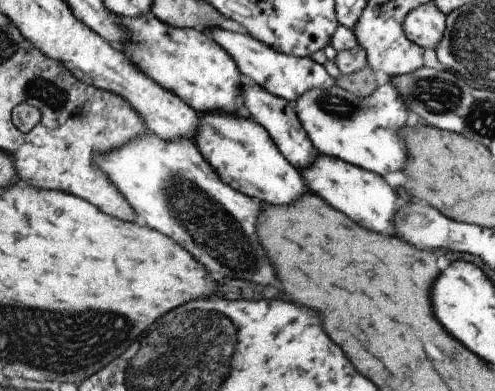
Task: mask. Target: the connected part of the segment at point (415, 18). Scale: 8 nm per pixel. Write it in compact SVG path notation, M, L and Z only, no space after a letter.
M432 1L417 6L403 19L404 34L424 50L436 50L446 27L445 14Z

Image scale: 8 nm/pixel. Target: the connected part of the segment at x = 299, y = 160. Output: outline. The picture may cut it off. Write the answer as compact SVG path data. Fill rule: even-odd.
M246 81L241 86L241 98L244 110L247 115L261 124L274 141L277 149L289 160L294 168L306 168L313 160L317 158L318 152L313 147L312 142L307 137L304 127L298 120L293 102L287 101L285 98L274 96L265 88L259 87L256 83Z

